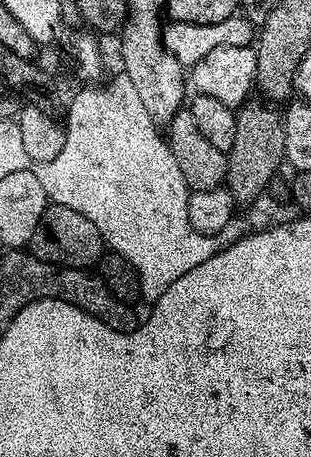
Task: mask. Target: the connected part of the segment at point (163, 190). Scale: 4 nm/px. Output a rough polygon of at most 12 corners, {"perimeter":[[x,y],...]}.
{"perimeter":[[125,76],[86,90],[46,197],[88,216],[157,302],[251,233],[191,189]]}

